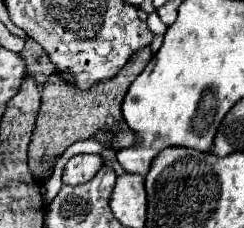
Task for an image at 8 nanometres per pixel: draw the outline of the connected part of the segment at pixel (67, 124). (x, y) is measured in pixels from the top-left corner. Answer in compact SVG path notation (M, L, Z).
M144 46L142 50L138 50L130 58L130 62L114 78L108 78L106 82L98 82L88 90L76 88L74 84L66 82L56 72L48 78L48 82L42 88L42 106L40 106L38 120L36 120L32 140L30 140L30 146L28 146L28 166L34 172L38 182L48 172L48 166L42 166L42 162L54 164L56 156L60 156L70 144L90 138L96 130L110 130L116 136L114 150L130 148L130 146L134 146L138 142L138 136L134 136L130 126L124 122L120 106L122 106L122 100L124 100L124 96L128 92L128 86L146 68L150 58L152 58L152 48Z

